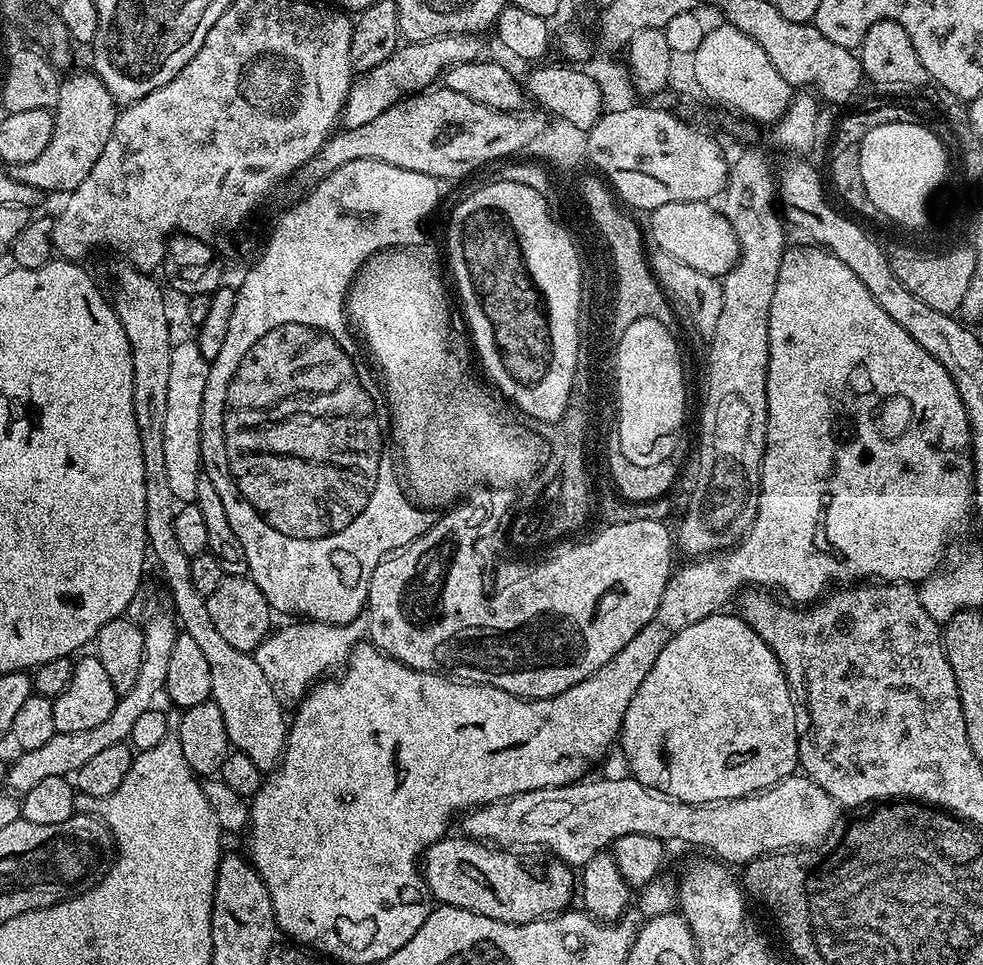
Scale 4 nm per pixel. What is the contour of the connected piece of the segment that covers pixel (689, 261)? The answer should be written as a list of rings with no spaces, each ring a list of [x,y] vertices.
[[[703,200],[666,202],[666,206],[651,209],[650,216],[653,245],[666,250],[666,254],[674,254],[678,262],[686,262],[686,266],[702,270],[702,274],[722,278],[735,266],[736,259],[740,257],[740,247],[736,244],[736,235],[730,222],[719,207],[711,203]]]

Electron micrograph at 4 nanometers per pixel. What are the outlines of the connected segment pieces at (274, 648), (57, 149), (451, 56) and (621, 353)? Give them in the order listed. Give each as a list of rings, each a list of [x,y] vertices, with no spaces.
[[[361,618],[351,624],[327,624],[317,620],[288,623],[292,624],[269,632],[254,655],[262,674],[266,674],[266,682],[270,682],[270,690],[274,690],[285,705],[295,705],[308,695],[313,684],[347,664],[348,655],[365,639],[368,622]]]
[[[95,71],[76,72],[73,76],[65,75],[60,81],[60,102],[54,109],[54,134],[50,134],[50,146],[34,158],[34,162],[25,164],[13,164],[10,168],[10,175],[18,182],[26,186],[34,186],[36,191],[41,194],[47,192],[61,192],[67,194],[82,186],[86,174],[94,170],[94,162],[102,155],[102,149],[106,146],[106,141],[110,139],[110,134],[114,130],[114,122],[118,115],[117,101],[113,100],[112,95],[106,90],[106,86],[97,78]]]
[[[457,32],[450,36],[436,36],[432,40],[405,43],[397,48],[394,55],[386,58],[382,66],[374,66],[374,70],[353,79],[344,111],[340,114],[340,124],[353,128],[365,122],[374,122],[374,118],[378,118],[378,114],[382,114],[391,104],[399,104],[413,94],[431,89],[455,64],[481,59],[480,40],[479,35]]]
[[[638,318],[638,322],[630,322],[625,334],[617,348],[617,364],[622,370],[622,394],[624,396],[624,426],[619,431],[621,440],[622,454],[634,462],[634,466],[655,466],[656,463],[663,460],[673,459],[672,451],[676,448],[676,435],[680,432],[680,427],[684,424],[684,364],[680,361],[680,348],[676,345],[676,340],[672,337],[673,329],[669,325],[658,322],[654,318]]]

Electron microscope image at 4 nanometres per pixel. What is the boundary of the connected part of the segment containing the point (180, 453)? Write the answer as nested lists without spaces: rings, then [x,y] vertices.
[[[195,339],[173,343],[170,350],[170,374],[167,376],[166,422],[163,423],[163,457],[166,458],[167,480],[176,502],[195,501],[202,475],[200,443],[202,442],[202,394],[210,361],[202,358]]]

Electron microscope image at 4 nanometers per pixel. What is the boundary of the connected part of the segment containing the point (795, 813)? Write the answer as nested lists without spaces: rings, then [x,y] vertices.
[[[793,774],[784,780],[778,781],[773,788],[766,788],[763,792],[755,792],[752,796],[743,796],[737,800],[723,800],[717,804],[687,804],[681,800],[675,800],[669,796],[663,796],[660,792],[655,792],[653,788],[642,786],[642,782],[631,778],[622,780],[610,780],[607,778],[599,778],[600,780],[592,780],[593,778],[585,778],[575,784],[563,784],[557,788],[543,788],[542,790],[530,790],[526,794],[518,794],[512,796],[508,800],[500,800],[496,804],[485,804],[482,808],[474,808],[471,812],[463,817],[464,832],[463,835],[469,840],[479,840],[489,846],[495,846],[505,850],[519,849],[519,844],[537,844],[540,848],[549,848],[552,851],[551,855],[555,859],[561,860],[569,866],[582,866],[586,862],[590,862],[590,858],[594,858],[594,854],[605,851],[618,838],[622,838],[626,834],[650,834],[650,838],[658,838],[665,842],[671,840],[681,840],[684,844],[693,844],[696,848],[705,848],[708,854],[711,854],[715,859],[723,862],[725,865],[743,866],[756,856],[764,856],[767,852],[782,852],[785,850],[816,850],[821,847],[820,843],[835,830],[839,829],[840,815],[842,809],[836,803],[834,798],[830,798],[830,794],[826,794],[826,790],[822,790],[822,786],[818,786],[814,781],[809,780],[803,774]]]

